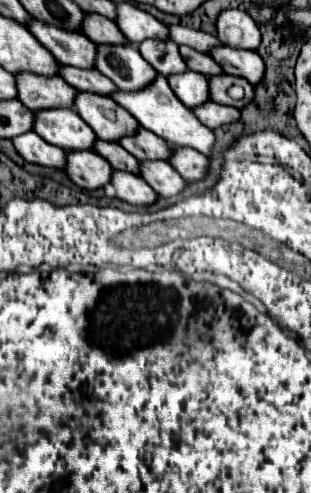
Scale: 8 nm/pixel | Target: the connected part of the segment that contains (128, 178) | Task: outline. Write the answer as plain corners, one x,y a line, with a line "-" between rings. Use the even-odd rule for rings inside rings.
114,171
114,175
112,175
112,187
116,189
118,199
126,201
130,205
148,207
148,205
156,203
156,199
158,199
158,195
154,193
154,189
142,177
136,177
132,173

